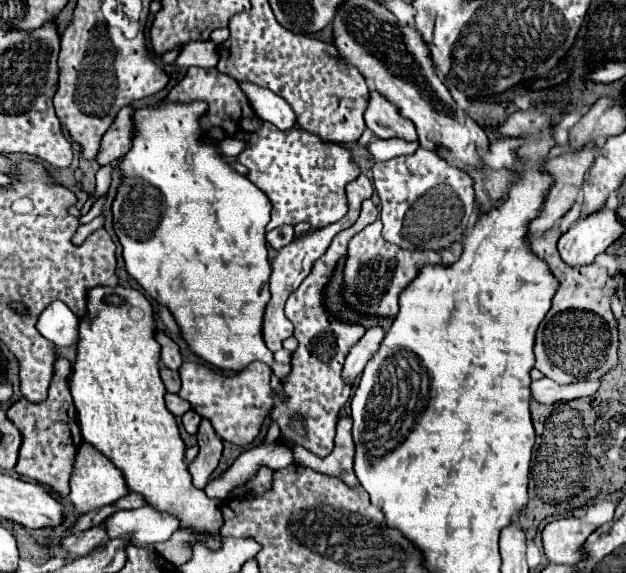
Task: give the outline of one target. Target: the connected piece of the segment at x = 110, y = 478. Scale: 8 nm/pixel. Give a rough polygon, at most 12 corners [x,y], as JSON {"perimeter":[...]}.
{"perimeter":[[83,443],[71,475],[77,513],[115,503],[127,487],[121,471]]}

